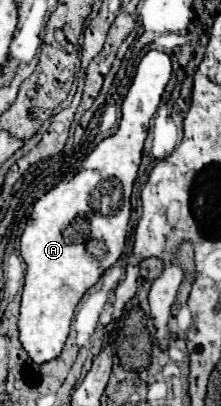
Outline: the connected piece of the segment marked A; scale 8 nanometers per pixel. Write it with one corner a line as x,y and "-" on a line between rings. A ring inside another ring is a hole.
150,50
140,60
134,82
122,102
118,132
104,138
86,156
74,178
60,180
34,204
20,238
20,252
26,262
26,284
18,328
20,342
36,364
60,354
76,304
124,250
130,222
130,194
138,174
142,146
170,74
170,56
160,50

